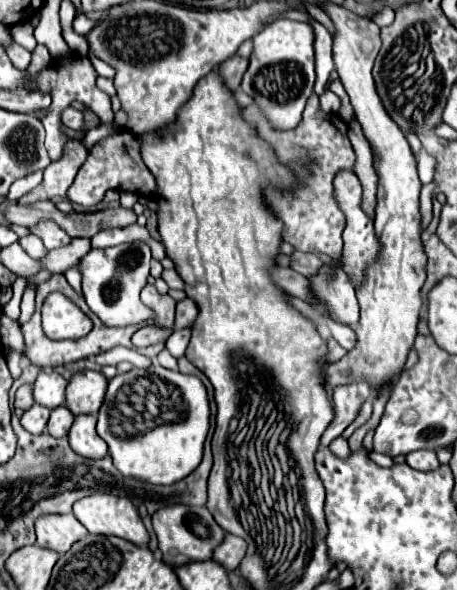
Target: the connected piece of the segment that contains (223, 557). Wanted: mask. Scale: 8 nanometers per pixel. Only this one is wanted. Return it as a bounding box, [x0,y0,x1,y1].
[213,534,247,570]

